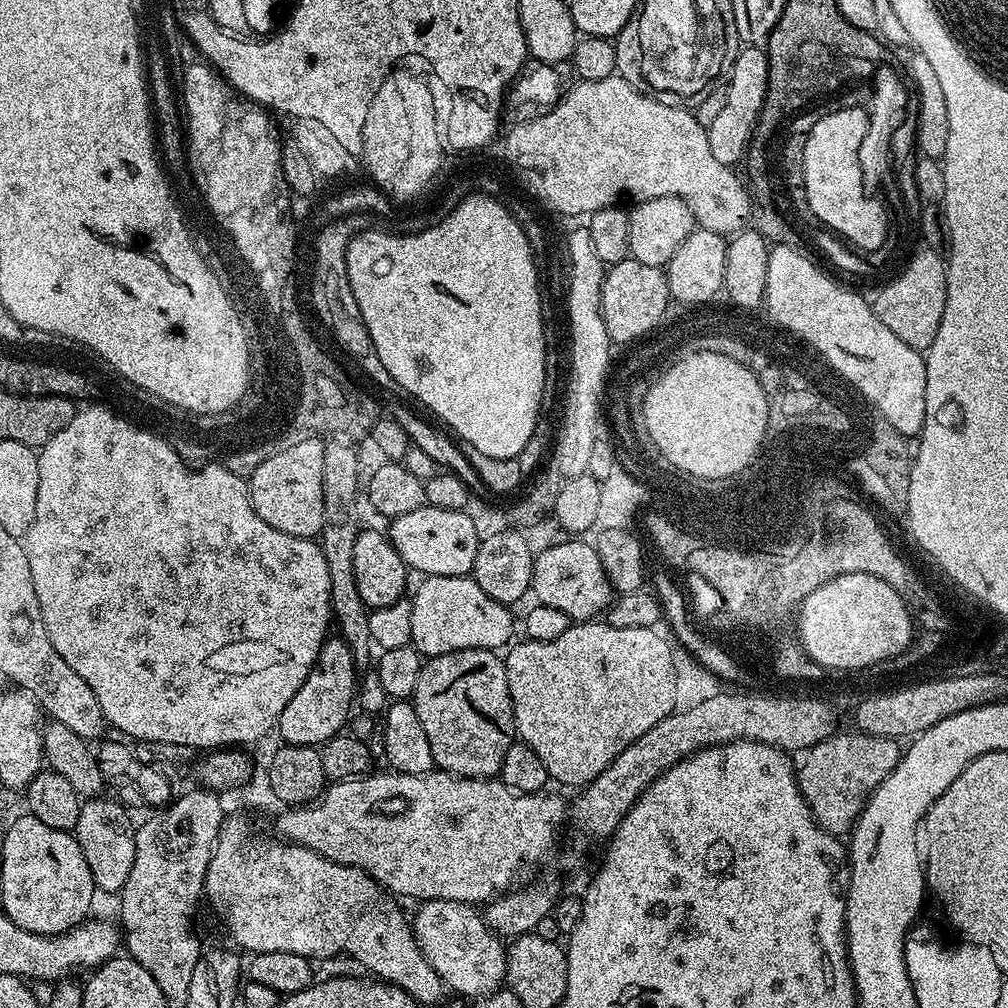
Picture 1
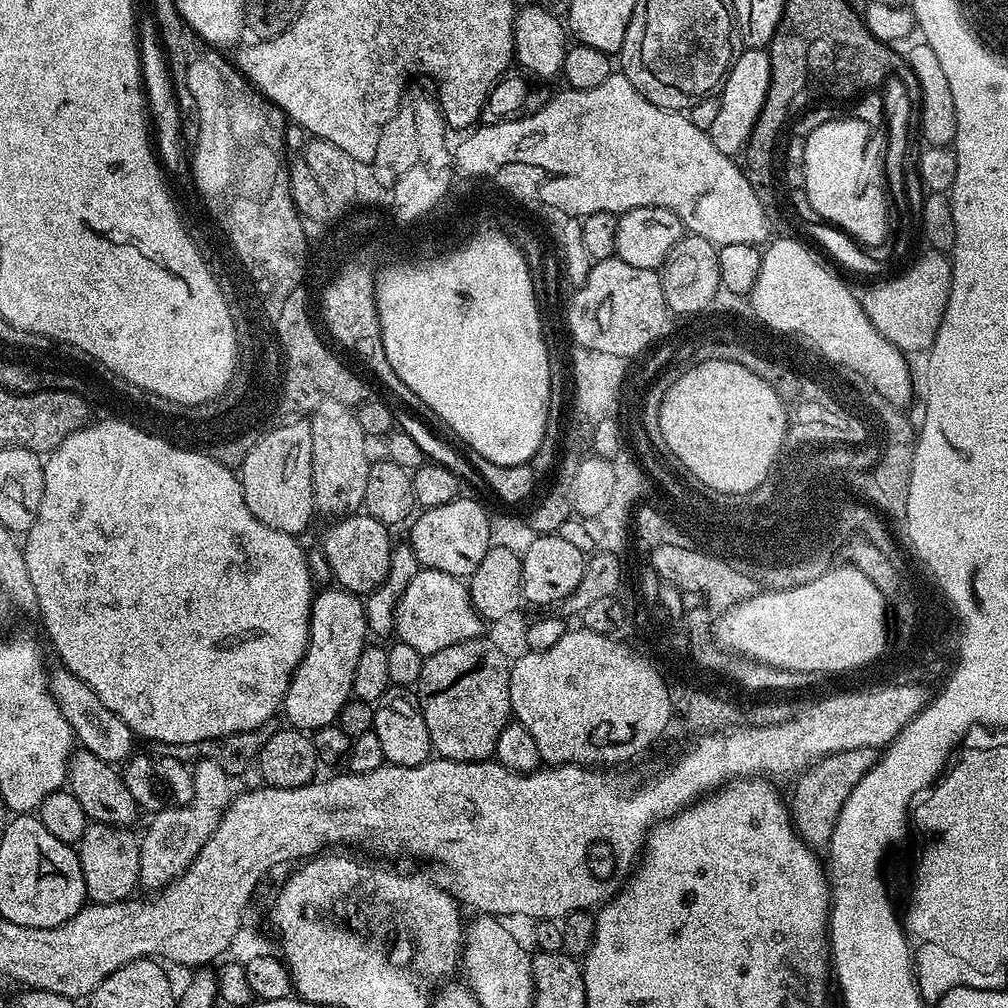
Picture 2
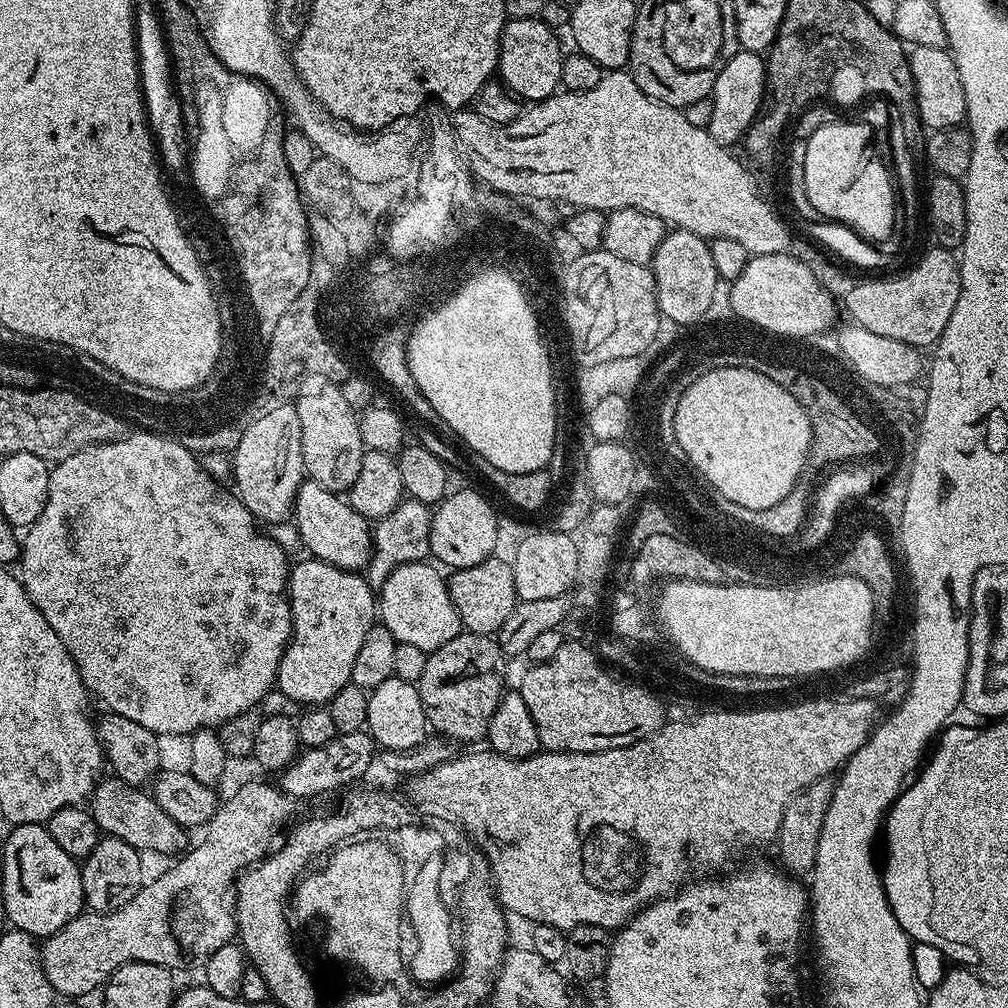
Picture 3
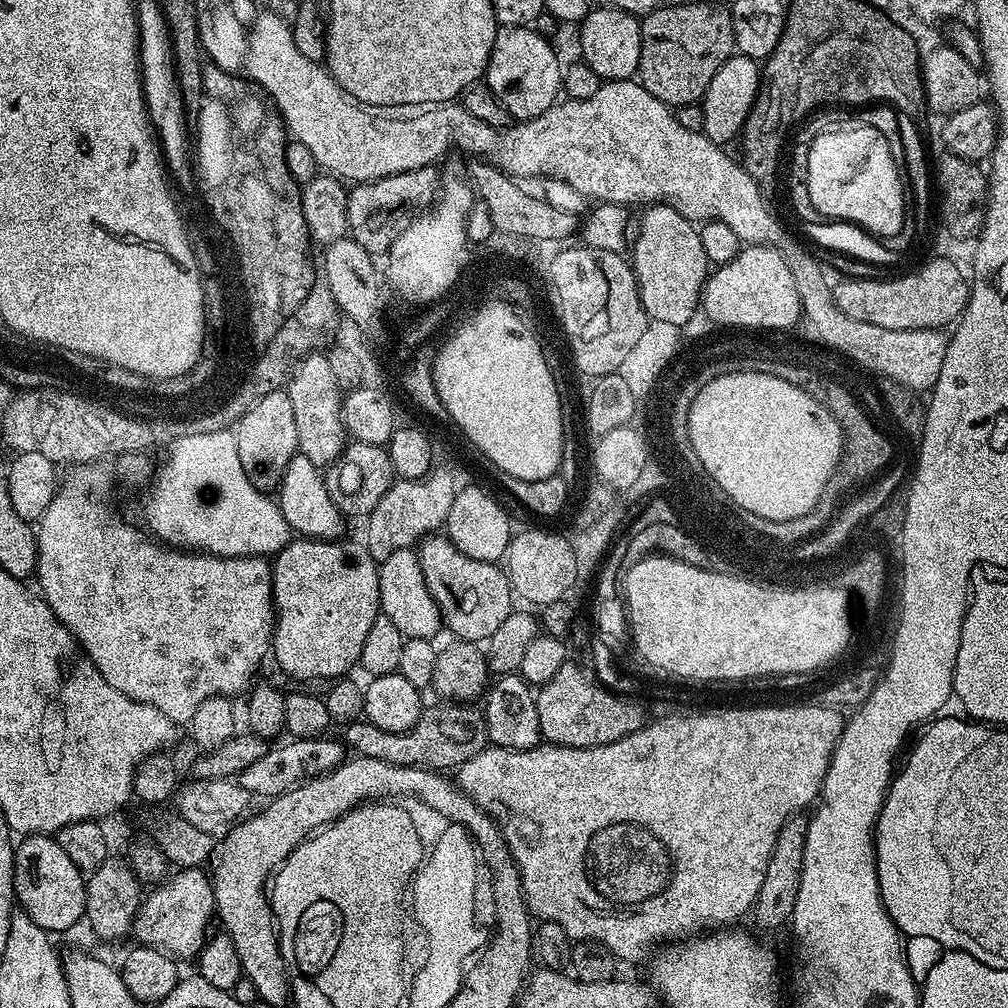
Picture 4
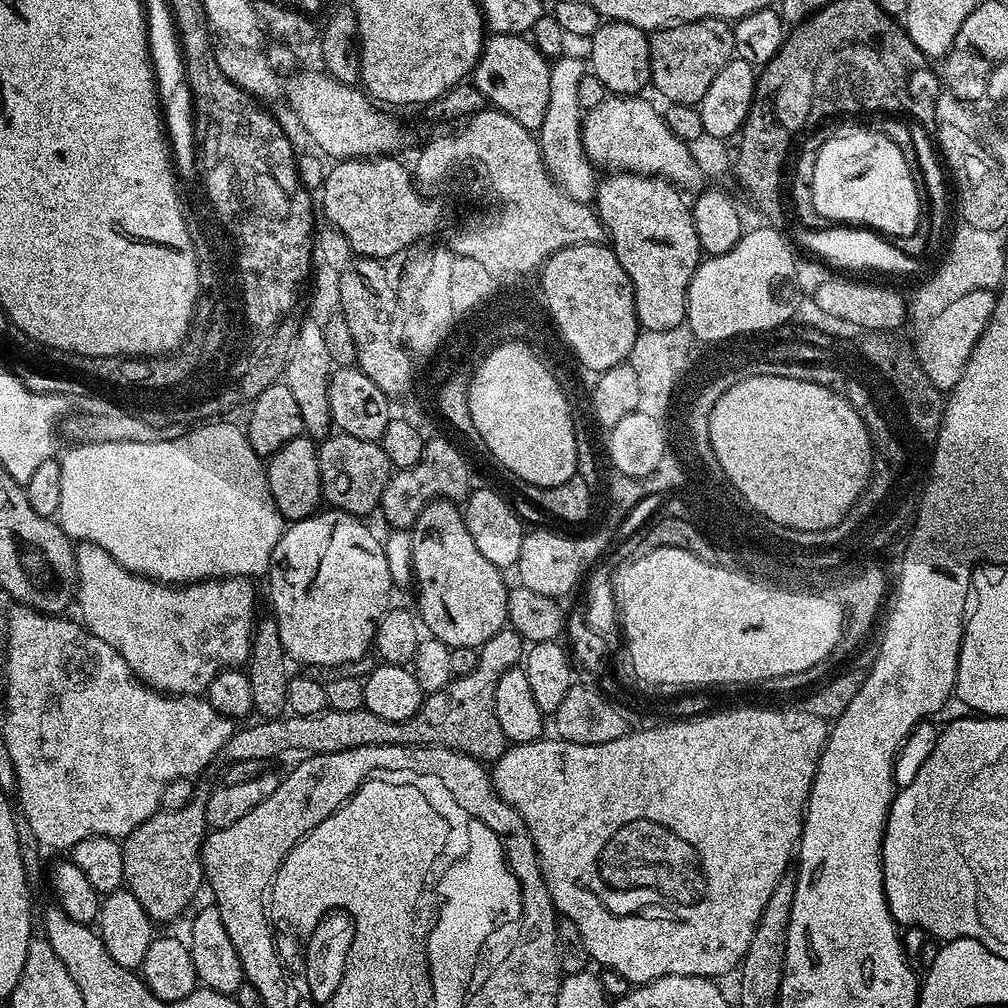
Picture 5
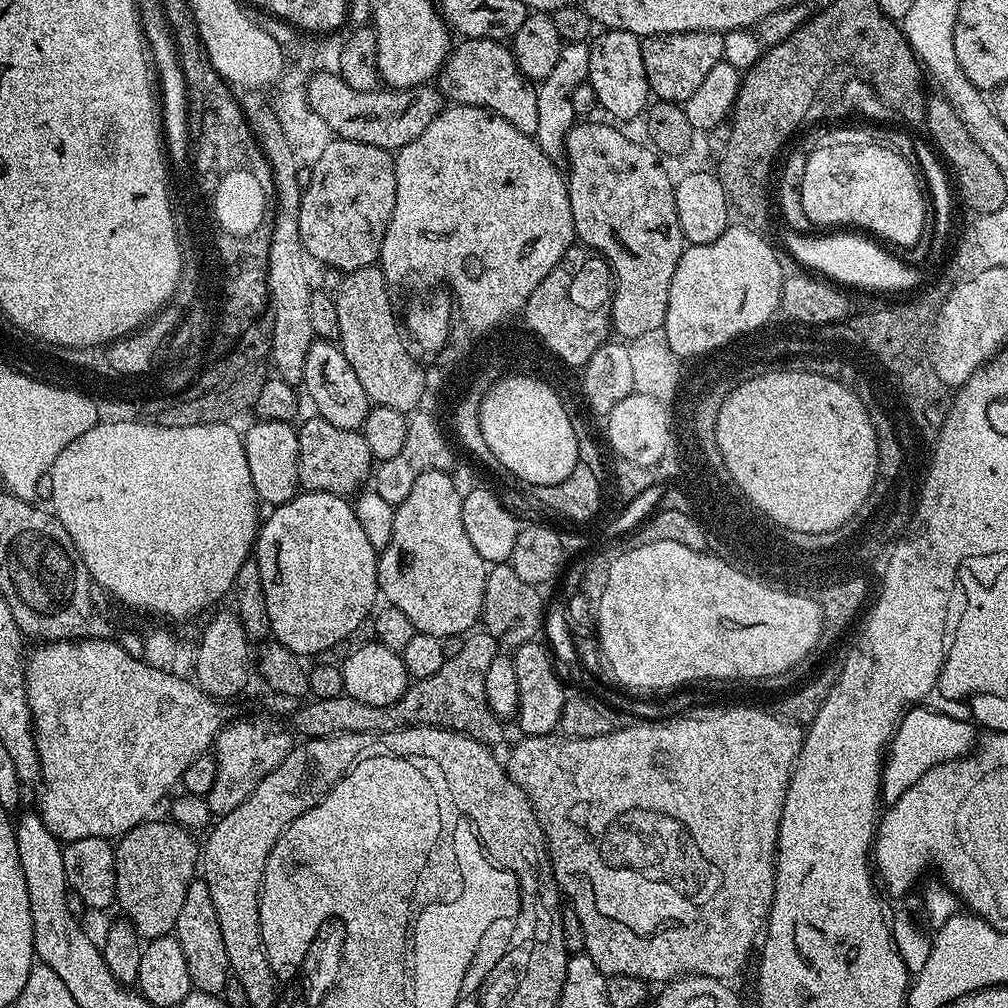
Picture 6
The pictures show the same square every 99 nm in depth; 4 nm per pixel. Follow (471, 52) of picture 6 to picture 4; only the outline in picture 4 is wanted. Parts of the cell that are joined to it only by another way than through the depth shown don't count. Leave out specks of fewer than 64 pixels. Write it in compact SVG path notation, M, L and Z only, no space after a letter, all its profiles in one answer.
M532 26L497 31L488 59L486 83L513 121L538 118L557 103L562 92L562 63L556 57L552 43Z

